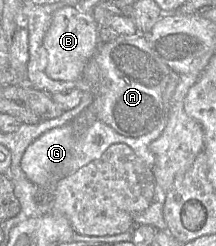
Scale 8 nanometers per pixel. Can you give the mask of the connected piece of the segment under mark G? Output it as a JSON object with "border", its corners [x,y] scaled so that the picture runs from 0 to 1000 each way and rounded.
{"border":[[[792,285],[750,386],[755,451],[745,488],[681,545],[648,557],[588,557],[551,545],[481,496],[444,488],[384,545],[352,549],[333,500],[310,500],[199,541],[120,602],[97,650],[97,683],[120,720],[162,752],[204,752],[218,736],[282,736],[421,654],[458,646],[509,589],[546,581],[593,589],[681,679],[708,683],[718,630],[694,614],[690,593],[704,573],[750,545],[769,516],[792,402],[829,325],[833,305]]]}

